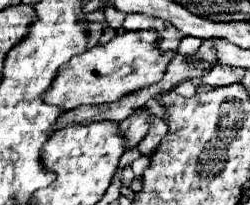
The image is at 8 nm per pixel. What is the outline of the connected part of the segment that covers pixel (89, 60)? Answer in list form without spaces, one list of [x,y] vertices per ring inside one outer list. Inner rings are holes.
[[[125,31],[121,35],[115,35],[109,43],[95,45],[61,65],[55,83],[51,85],[51,91],[47,91],[43,99],[47,99],[47,103],[59,105],[65,111],[81,105],[115,101],[131,91],[163,79],[163,71],[173,55],[173,51],[163,53],[159,49],[159,37],[155,31]]]

